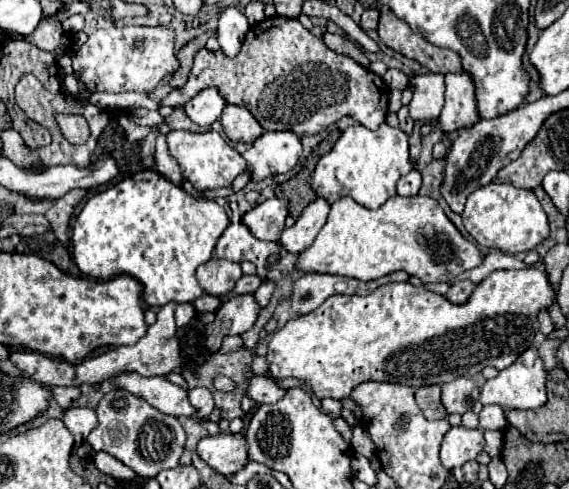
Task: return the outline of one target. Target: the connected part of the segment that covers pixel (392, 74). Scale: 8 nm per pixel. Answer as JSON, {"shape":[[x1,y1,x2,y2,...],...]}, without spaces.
{"shape":[[389,69,385,75,383,75,383,81,393,87,393,89,407,89,409,87,409,77,401,71,401,69]]}

